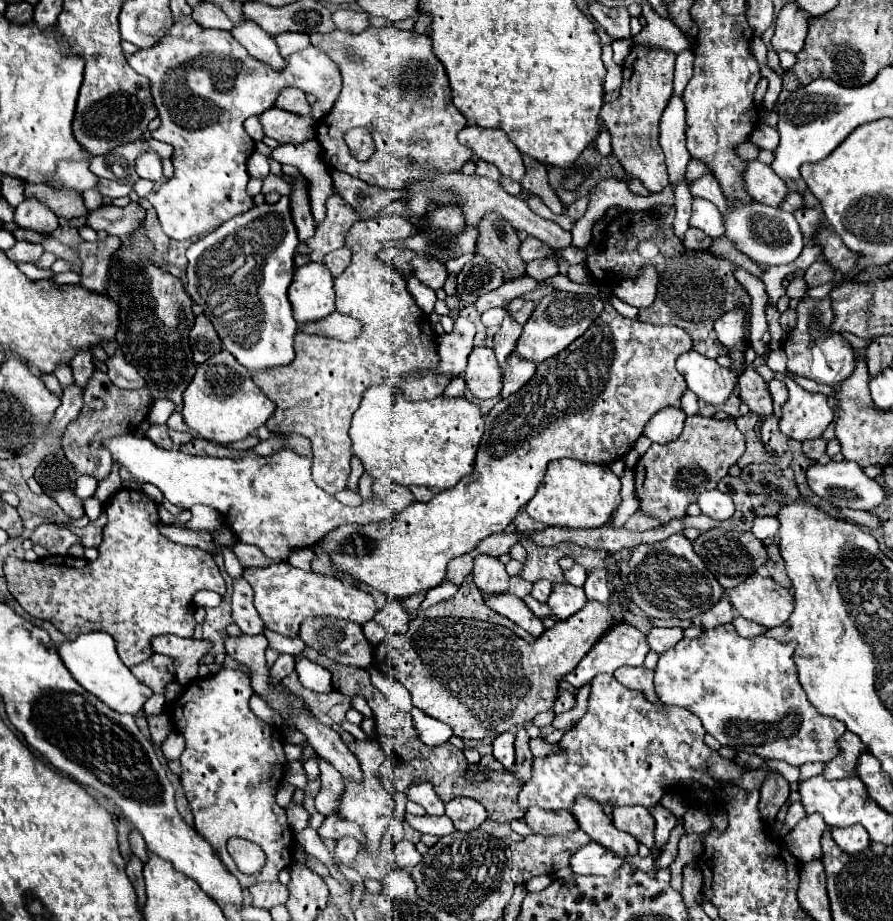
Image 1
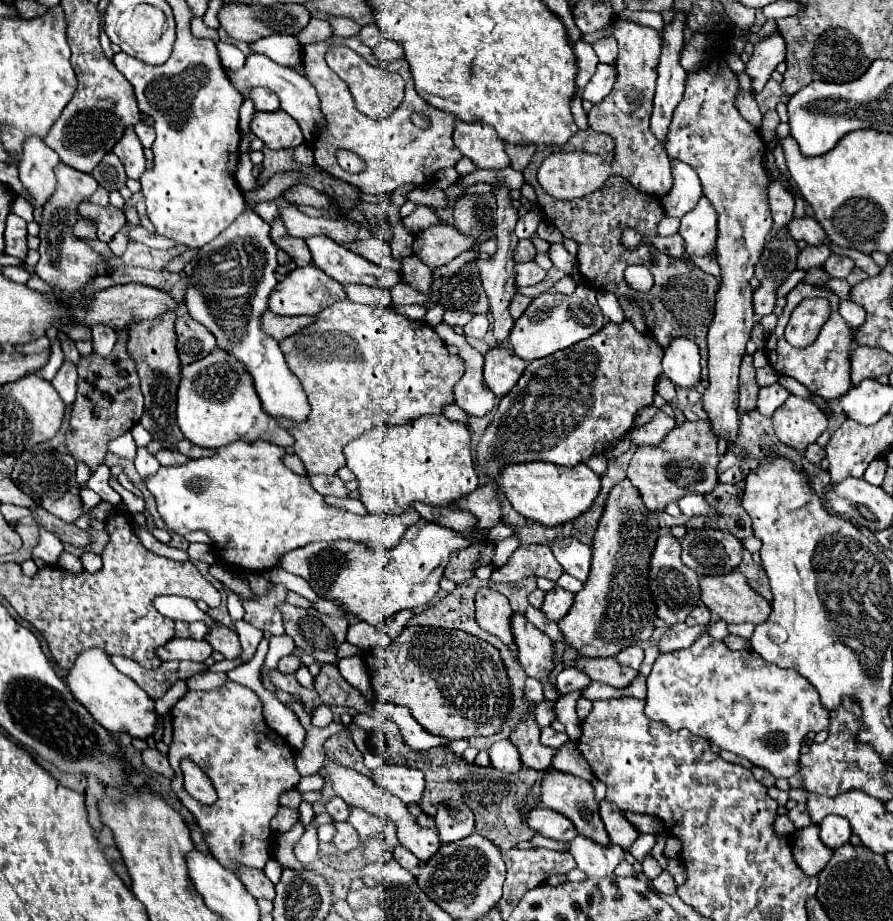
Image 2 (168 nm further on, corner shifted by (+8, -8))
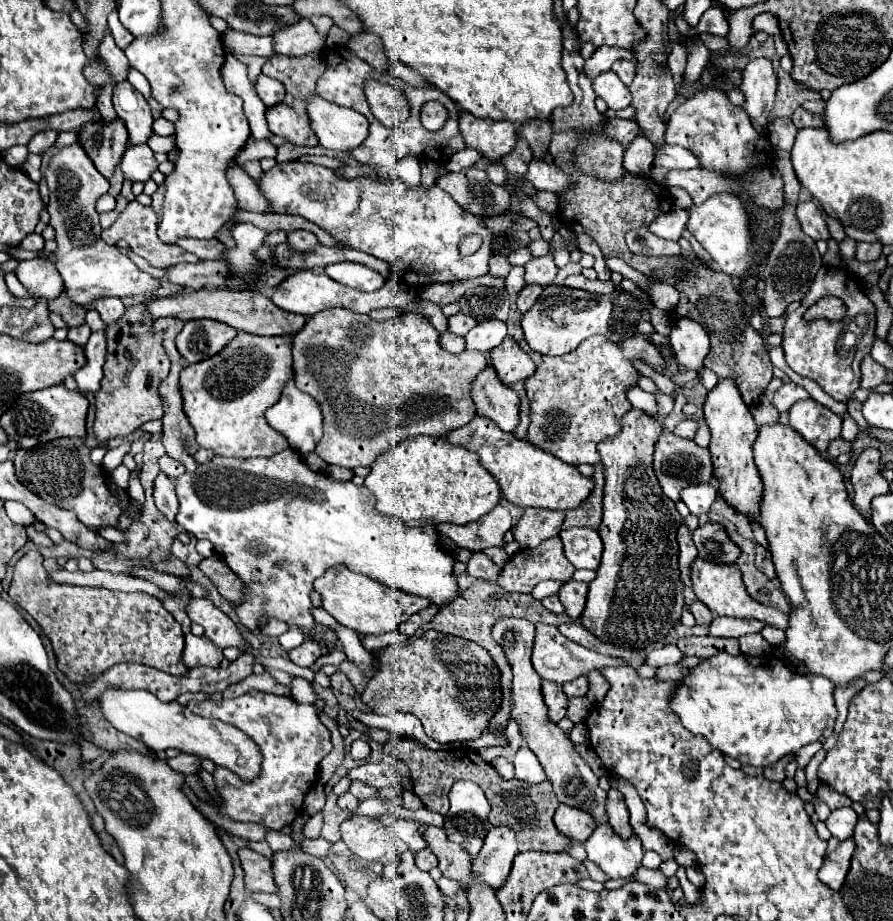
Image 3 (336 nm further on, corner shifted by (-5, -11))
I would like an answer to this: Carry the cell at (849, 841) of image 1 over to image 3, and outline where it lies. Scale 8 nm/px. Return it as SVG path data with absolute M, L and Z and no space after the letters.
M838 808L830 812L824 824L832 832L832 836L836 836L838 840L846 840L852 836L856 820L858 820L858 814L852 808Z

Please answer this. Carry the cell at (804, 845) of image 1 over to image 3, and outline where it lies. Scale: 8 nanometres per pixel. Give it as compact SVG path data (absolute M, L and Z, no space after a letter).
M828 840L828 852L826 852L826 862L822 864L818 878L828 884L834 890L840 890L844 886L846 874L850 870L850 858L854 852L854 840Z

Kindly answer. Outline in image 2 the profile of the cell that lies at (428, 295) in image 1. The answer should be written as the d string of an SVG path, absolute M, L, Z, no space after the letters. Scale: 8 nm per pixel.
M327 235L307 237L305 243L311 251L313 265L323 269L323 273L339 283L361 283L391 289L401 281L397 271L383 269L377 263L367 261L365 257L337 245Z

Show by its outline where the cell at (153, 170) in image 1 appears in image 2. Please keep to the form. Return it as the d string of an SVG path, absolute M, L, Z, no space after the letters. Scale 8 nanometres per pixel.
M127 129L123 139L113 147L113 153L125 165L125 171L127 171L129 179L139 179L143 175L143 171L145 171L145 155L143 155L143 147L141 147L141 143L139 143L133 129Z

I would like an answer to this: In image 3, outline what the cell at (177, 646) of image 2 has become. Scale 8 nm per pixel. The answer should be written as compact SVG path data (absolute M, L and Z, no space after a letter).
M186 634L186 648L184 648L184 664L188 668L196 666L212 666L218 668L224 654L222 648L218 648L212 640L206 636L194 636Z

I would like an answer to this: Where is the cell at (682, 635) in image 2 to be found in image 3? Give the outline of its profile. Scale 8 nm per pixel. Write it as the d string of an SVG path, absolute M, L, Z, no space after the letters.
M716 618L710 624L710 636L724 636L724 638L740 638L750 632L760 632L766 624L752 618Z

